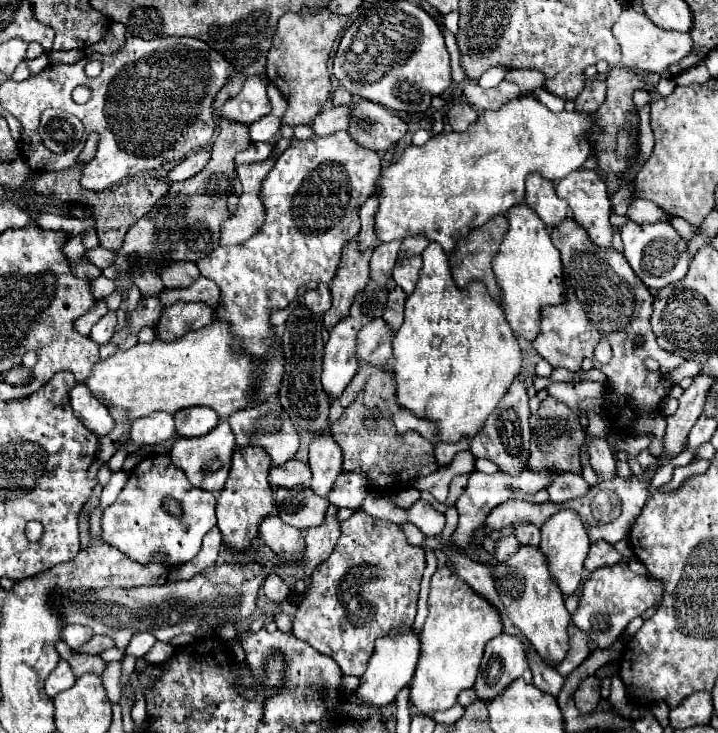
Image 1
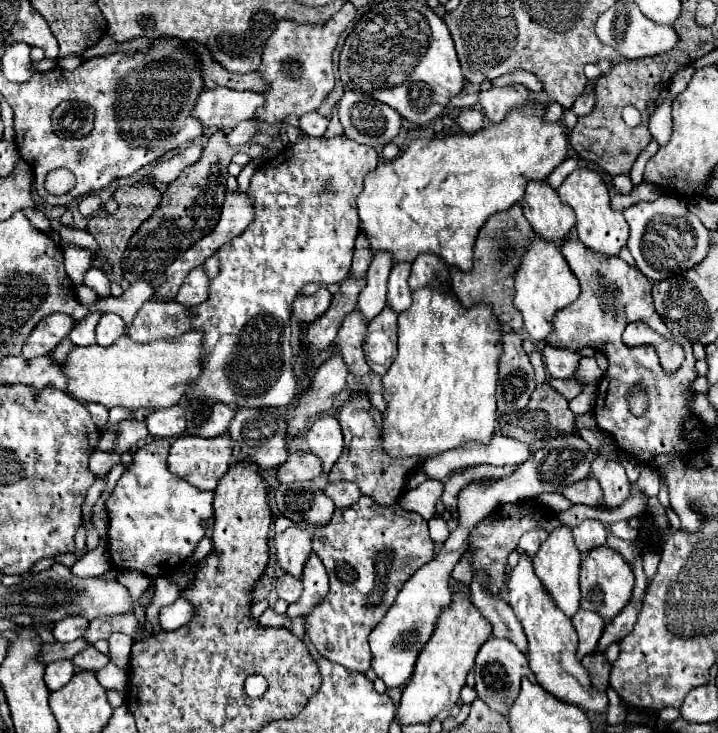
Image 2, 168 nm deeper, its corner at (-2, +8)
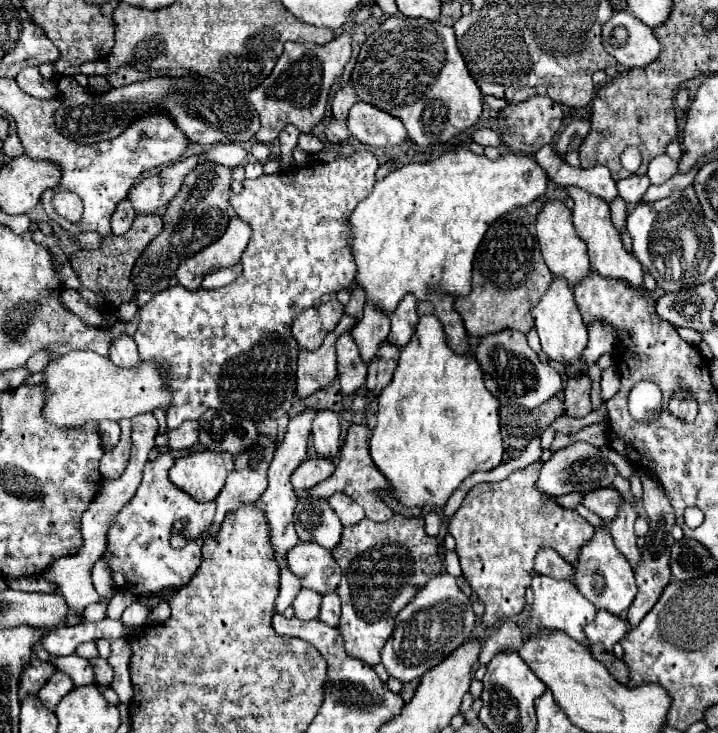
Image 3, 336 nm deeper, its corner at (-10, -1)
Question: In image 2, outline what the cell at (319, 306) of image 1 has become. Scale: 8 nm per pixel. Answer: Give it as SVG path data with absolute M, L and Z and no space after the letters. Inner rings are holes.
M326 287L318 289L310 297L300 295L292 303L292 317L298 323L312 323L312 321L316 321L318 317L322 317L326 313L326 309L330 307L330 301L332 301L332 295L330 295L330 291Z

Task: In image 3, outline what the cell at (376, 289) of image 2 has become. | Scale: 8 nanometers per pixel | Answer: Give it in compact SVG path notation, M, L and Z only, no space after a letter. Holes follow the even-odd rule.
M366 302L362 320L350 332L360 348L362 360L368 362L374 358L378 346L388 338L388 332L390 332L390 314L384 314L384 310L380 310L372 302Z

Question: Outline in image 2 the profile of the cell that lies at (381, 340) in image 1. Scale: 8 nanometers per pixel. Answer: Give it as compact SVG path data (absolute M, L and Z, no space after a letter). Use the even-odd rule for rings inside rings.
M354 311L344 317L336 337L336 347L348 367L348 373L358 377L364 377L370 373L370 367L364 359L364 349L362 349L366 327L368 323L364 323L364 319L360 319L360 313Z

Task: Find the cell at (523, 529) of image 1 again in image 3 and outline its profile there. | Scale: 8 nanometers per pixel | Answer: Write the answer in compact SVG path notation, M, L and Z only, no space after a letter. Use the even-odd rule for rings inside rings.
M542 548L536 554L534 560L534 570L538 574L546 574L546 576L554 576L554 578L566 578L566 580L574 580L574 570L568 562L564 562L564 558L554 550L554 548Z

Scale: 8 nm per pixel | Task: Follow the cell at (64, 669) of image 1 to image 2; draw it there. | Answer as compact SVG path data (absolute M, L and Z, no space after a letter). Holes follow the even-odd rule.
M54 661L50 665L46 665L46 673L44 673L44 681L48 691L56 691L60 687L64 687L74 675L74 665L72 661Z

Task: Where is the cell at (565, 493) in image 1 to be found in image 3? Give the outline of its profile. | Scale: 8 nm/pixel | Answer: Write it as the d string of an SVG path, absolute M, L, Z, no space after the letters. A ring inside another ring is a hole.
M614 488L592 490L582 496L582 506L586 506L590 512L598 514L602 520L610 522L616 518L616 512L620 506L620 496Z

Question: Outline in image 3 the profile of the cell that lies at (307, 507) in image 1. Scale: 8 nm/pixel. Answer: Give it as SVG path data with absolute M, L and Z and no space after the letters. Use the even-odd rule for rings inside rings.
M300 496L294 512L294 526L302 542L318 542L328 550L340 542L342 522L326 498Z

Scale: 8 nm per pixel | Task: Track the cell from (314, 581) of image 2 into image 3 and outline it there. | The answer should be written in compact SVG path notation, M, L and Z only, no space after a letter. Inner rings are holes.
M326 592L322 594L322 606L320 606L320 616L322 622L336 626L340 618L340 598L336 592Z

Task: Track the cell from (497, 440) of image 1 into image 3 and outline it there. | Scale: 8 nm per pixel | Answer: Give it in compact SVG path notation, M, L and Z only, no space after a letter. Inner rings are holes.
M502 330L498 334L488 334L480 338L480 344L476 346L476 358L486 374L488 390L504 406L540 406L542 402L556 396L562 388L560 374L552 366L542 364L538 360L536 352L528 346L526 336L522 332Z

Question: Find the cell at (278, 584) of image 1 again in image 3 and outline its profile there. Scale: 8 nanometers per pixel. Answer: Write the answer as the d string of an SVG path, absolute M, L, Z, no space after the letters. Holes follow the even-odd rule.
M302 588L298 592L298 596L294 598L294 602L292 602L296 618L300 618L300 620L312 620L312 618L316 618L318 610L320 610L320 598L322 596L318 592Z

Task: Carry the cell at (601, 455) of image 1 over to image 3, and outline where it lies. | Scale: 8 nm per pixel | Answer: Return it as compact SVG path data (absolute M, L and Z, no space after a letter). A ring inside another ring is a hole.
M622 496L620 512L618 512L618 516L608 524L616 548L628 558L628 562L632 564L632 568L636 568L638 562L640 562L640 550L636 548L636 534L634 534L634 522L636 522L636 518L638 518L636 506L630 504L630 502Z

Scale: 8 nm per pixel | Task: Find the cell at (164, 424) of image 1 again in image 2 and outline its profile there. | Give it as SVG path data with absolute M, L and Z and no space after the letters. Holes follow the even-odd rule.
M174 405L168 409L156 409L148 419L146 419L148 431L152 437L180 437L186 429L186 417L184 417L184 407Z

